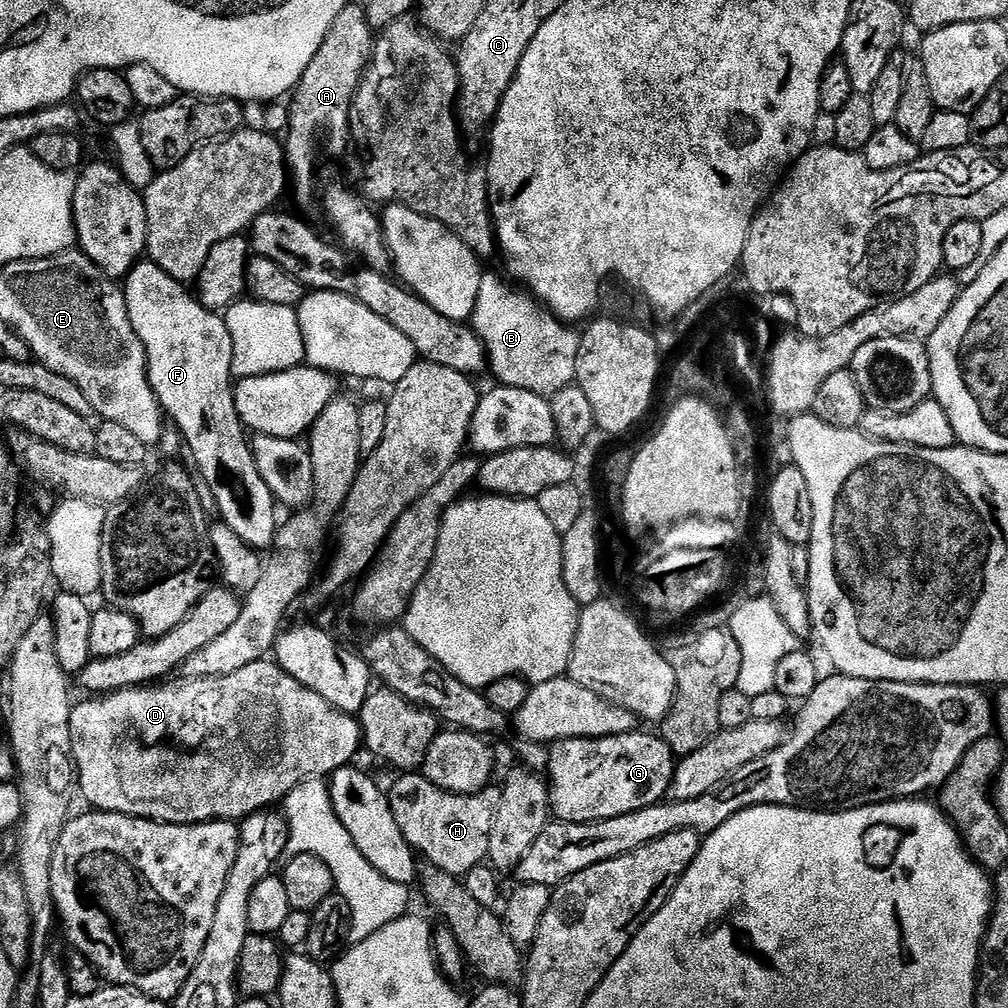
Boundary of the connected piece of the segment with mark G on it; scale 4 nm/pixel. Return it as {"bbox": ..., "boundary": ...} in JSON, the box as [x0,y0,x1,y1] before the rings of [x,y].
{"bbox":[546,730,677,824],"boundary":[[[643,730],[606,738],[574,738],[558,740],[548,748],[546,779],[550,785],[550,812],[565,824],[589,824],[599,820],[618,818],[651,804],[659,804],[668,795],[672,772],[677,761],[670,746],[659,735],[647,736]]]}

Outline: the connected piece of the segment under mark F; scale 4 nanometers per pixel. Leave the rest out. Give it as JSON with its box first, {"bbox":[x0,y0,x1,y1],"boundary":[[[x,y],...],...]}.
{"bbox":[122,258,278,550],"boundary":[[[144,258],[141,259],[139,262],[137,262],[132,269],[128,272],[127,276],[124,277],[122,280],[122,291],[124,294],[124,301],[126,302],[126,310],[128,311],[128,318],[130,320],[130,326],[134,328],[134,334],[138,334],[138,338],[142,342],[142,346],[146,350],[146,358],[148,359],[148,381],[150,382],[150,386],[154,390],[154,394],[158,398],[158,402],[160,403],[160,407],[164,409],[165,417],[169,421],[172,420],[174,423],[176,423],[176,428],[178,431],[181,432],[182,435],[184,435],[184,440],[186,443],[188,443],[188,448],[190,451],[192,451],[192,460],[194,463],[196,463],[196,468],[198,471],[200,471],[199,479],[202,481],[204,479],[204,484],[206,487],[208,487],[208,492],[210,495],[212,495],[212,500],[214,503],[216,503],[216,508],[218,511],[220,511],[220,516],[218,516],[219,523],[225,524],[226,526],[230,526],[230,530],[234,530],[234,534],[238,534],[238,538],[242,538],[242,542],[246,542],[251,548],[255,548],[257,550],[268,550],[272,547],[272,539],[276,537],[276,529],[278,527],[278,519],[276,520],[276,511],[278,511],[278,505],[276,503],[276,500],[273,498],[273,496],[270,494],[270,486],[266,486],[266,482],[262,482],[262,474],[258,474],[258,466],[254,462],[254,458],[252,457],[252,444],[250,443],[249,437],[246,435],[246,429],[244,426],[244,423],[240,421],[238,418],[238,414],[236,413],[236,407],[234,406],[234,398],[232,397],[232,393],[234,391],[234,377],[232,374],[232,359],[234,358],[234,342],[230,338],[230,330],[228,329],[228,322],[227,319],[221,313],[219,312],[212,312],[208,308],[204,308],[201,306],[200,301],[197,300],[189,291],[186,293],[185,288],[187,288],[181,281],[172,279],[164,270],[159,268],[156,264],[153,264],[151,260]]]}

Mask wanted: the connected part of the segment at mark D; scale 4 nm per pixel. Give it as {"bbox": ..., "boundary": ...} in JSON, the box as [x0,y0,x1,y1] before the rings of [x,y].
{"bbox":[70,658,362,824],"boundary":[[[261,658],[250,662],[250,666],[242,666],[242,670],[234,670],[234,674],[226,674],[225,676],[201,676],[199,678],[179,678],[173,684],[168,682],[160,682],[155,686],[141,686],[139,688],[124,688],[120,692],[109,692],[107,694],[97,695],[95,698],[84,698],[84,700],[75,705],[70,714],[70,738],[72,739],[72,762],[76,765],[76,775],[78,777],[78,792],[81,797],[85,796],[89,800],[93,809],[102,812],[121,812],[127,816],[141,816],[147,820],[161,820],[163,824],[201,824],[207,820],[230,820],[233,822],[243,821],[245,816],[252,816],[255,812],[271,809],[273,806],[279,805],[284,798],[291,794],[292,791],[300,784],[308,779],[316,777],[328,778],[332,773],[338,771],[339,768],[349,767],[353,763],[352,760],[356,756],[356,751],[361,751],[362,737],[360,735],[360,722],[355,715],[347,712],[340,712],[334,706],[330,706],[330,702],[326,702],[326,698],[322,698],[318,694],[314,694],[314,690],[310,690],[306,686],[302,686],[302,682],[298,682],[294,678],[290,678],[290,674],[286,674],[280,669],[279,664],[268,658]]]}

